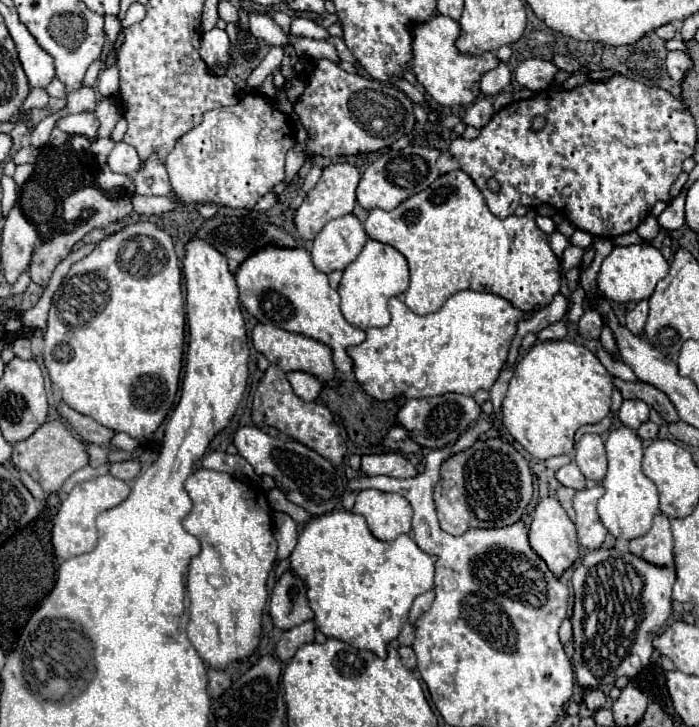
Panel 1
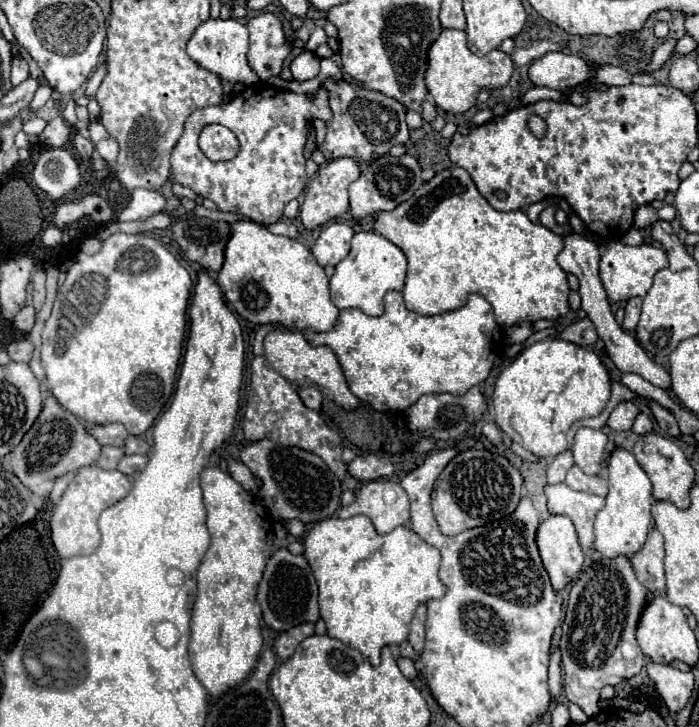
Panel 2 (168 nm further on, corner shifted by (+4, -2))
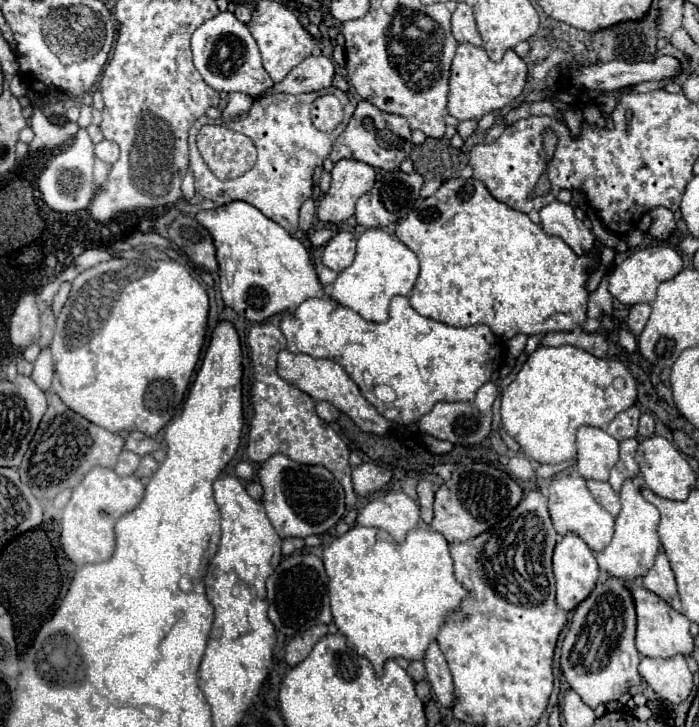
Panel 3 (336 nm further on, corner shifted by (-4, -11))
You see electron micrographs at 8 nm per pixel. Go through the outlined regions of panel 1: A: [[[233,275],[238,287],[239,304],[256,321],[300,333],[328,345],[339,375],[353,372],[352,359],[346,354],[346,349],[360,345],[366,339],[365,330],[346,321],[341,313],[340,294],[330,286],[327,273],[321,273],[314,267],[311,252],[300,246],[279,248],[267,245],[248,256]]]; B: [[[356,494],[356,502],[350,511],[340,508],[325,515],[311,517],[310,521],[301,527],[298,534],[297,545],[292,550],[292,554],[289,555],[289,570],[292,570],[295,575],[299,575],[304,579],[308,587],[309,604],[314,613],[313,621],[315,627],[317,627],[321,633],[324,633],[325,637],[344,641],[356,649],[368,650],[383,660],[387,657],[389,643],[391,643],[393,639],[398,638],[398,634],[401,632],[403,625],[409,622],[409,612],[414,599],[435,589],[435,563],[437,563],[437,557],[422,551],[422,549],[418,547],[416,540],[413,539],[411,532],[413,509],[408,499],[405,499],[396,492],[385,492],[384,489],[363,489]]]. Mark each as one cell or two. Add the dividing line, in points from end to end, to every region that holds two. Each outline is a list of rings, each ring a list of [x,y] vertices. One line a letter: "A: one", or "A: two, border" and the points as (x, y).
A: one
B: two, border (351, 511), (359, 514), (369, 530), (381, 540), (388, 541), (403, 533), (411, 534)

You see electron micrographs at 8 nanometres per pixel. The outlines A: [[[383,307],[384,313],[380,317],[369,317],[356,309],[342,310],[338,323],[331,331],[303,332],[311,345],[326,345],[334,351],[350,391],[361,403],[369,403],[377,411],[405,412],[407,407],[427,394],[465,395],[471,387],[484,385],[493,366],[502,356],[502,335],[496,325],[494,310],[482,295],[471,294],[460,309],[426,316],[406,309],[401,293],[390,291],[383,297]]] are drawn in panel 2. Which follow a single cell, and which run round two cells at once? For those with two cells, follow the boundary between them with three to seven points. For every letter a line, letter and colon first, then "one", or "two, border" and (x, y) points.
A: one

